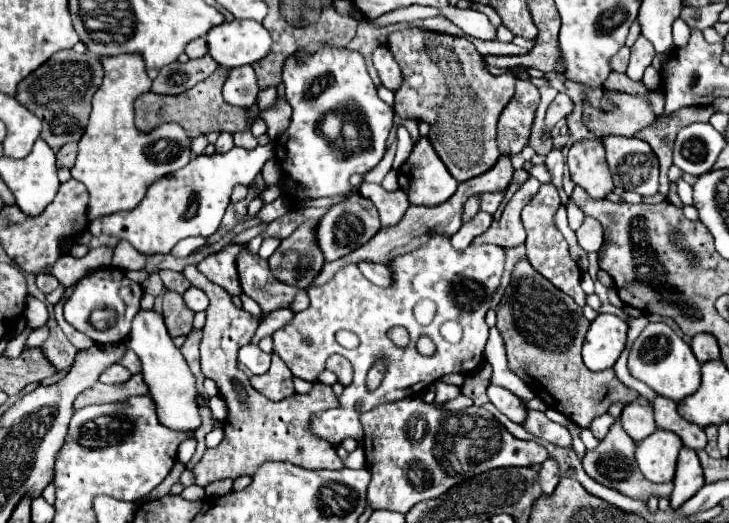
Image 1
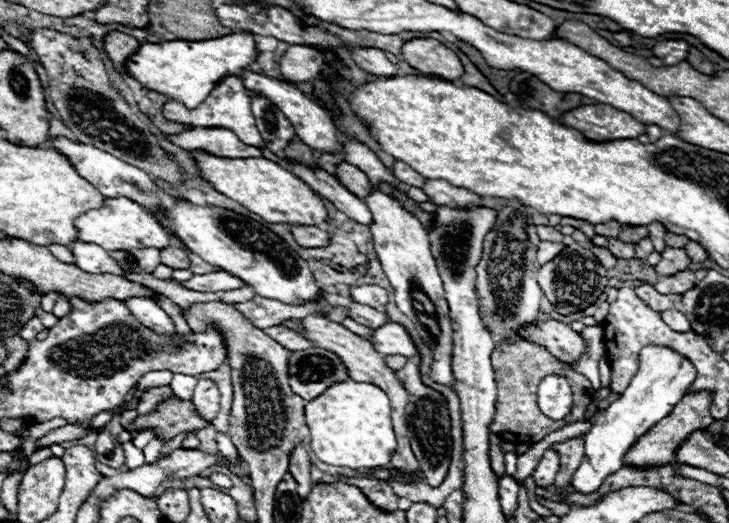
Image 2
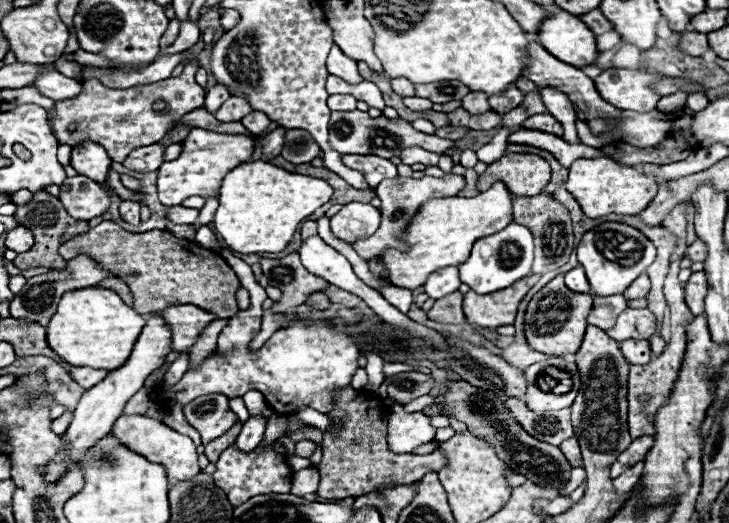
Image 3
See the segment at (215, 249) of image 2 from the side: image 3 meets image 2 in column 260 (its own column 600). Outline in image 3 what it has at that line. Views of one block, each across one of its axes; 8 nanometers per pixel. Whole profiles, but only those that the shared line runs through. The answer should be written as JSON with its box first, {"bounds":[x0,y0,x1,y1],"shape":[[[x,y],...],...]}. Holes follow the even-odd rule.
{"bounds":[576,222,656,296],"shape":[[[604,222],[586,232],[576,250],[578,262],[584,268],[590,284],[590,294],[594,296],[622,294],[624,288],[628,288],[628,284],[632,284],[632,280],[636,280],[636,276],[640,276],[656,256],[656,248],[644,234],[632,226],[616,222]]]}

